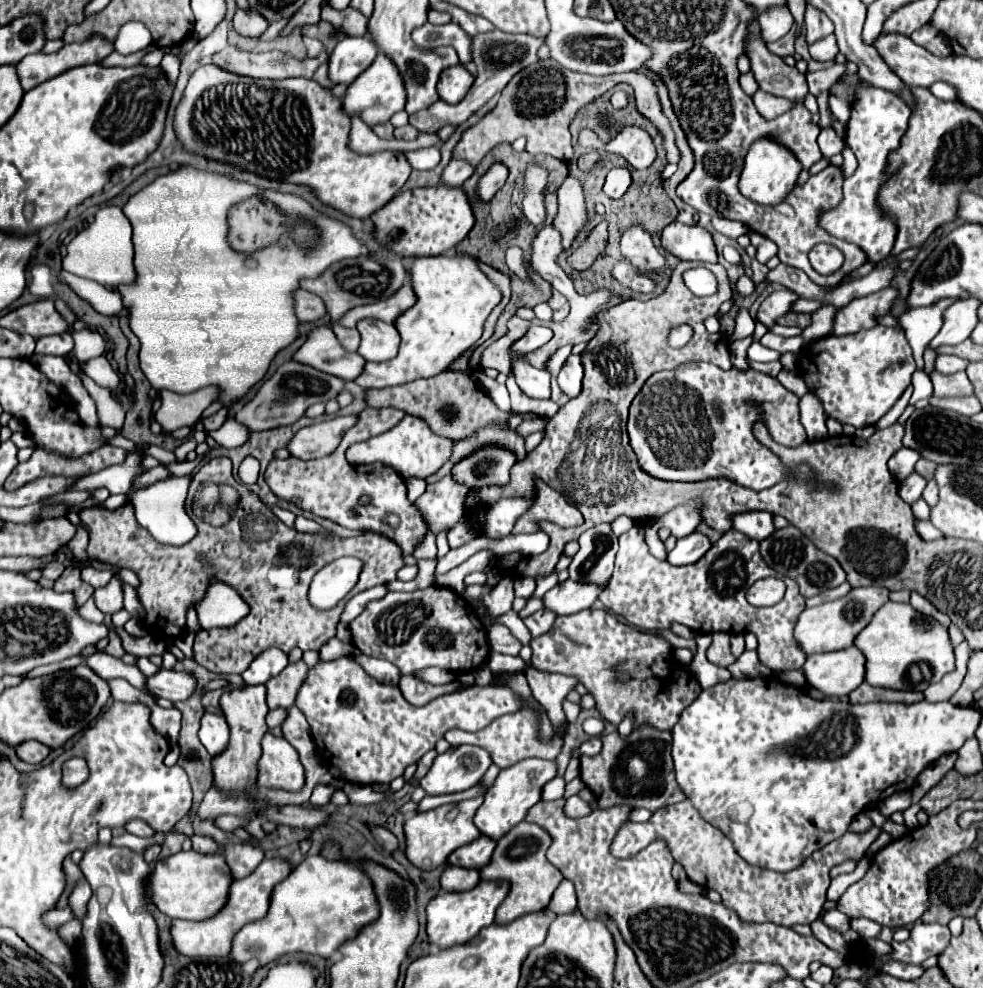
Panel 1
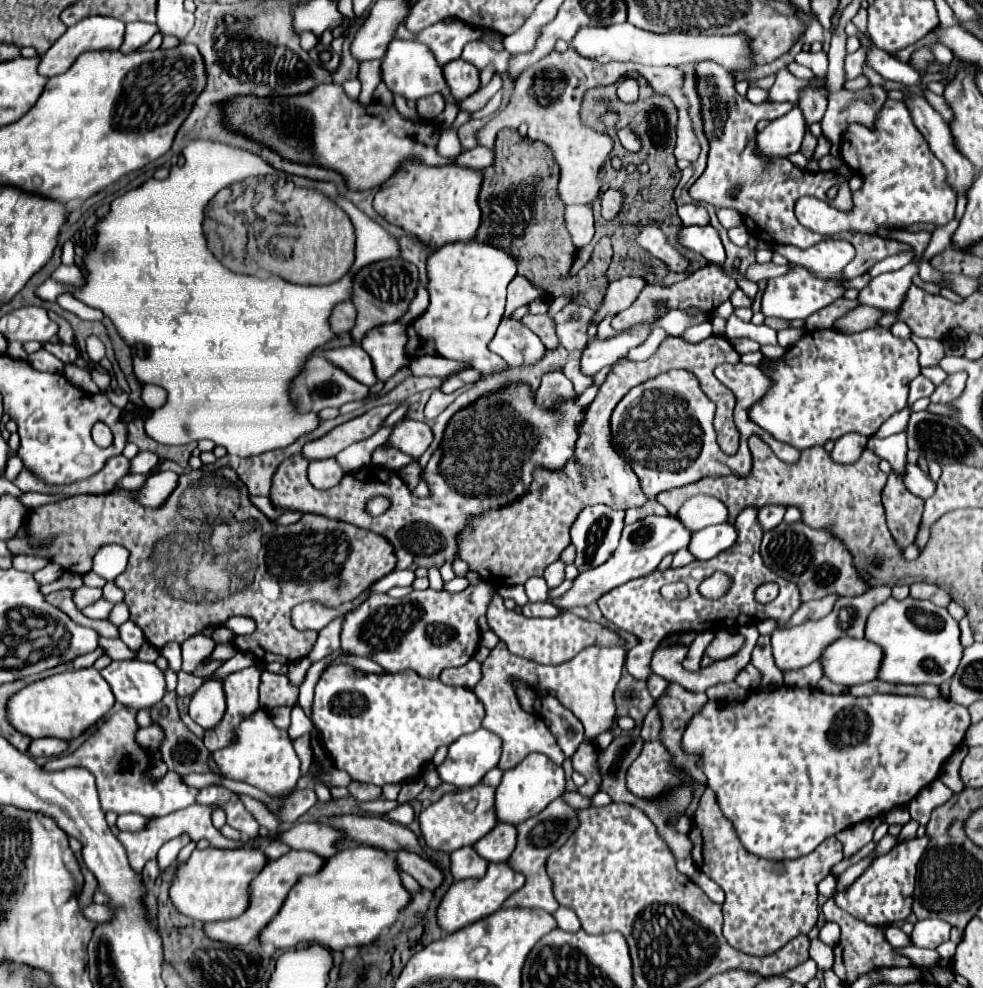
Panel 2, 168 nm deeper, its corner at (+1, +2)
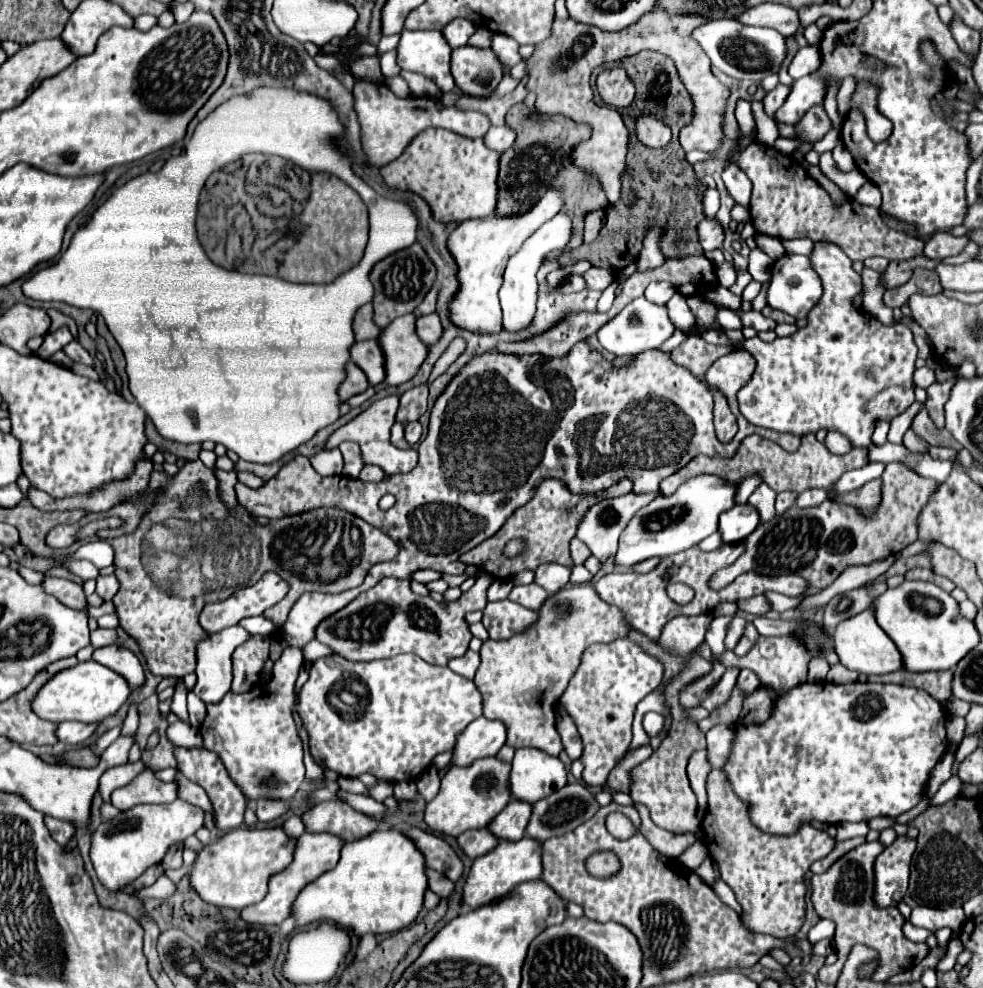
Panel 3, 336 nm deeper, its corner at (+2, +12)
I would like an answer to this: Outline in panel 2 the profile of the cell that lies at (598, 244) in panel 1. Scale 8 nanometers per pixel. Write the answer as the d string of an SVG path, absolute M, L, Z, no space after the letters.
M501 130L495 142L495 164L485 168L483 186L479 194L481 226L477 230L477 242L491 242L501 246L517 258L517 274L525 276L533 286L545 290L549 298L569 296L573 304L589 306L597 310L597 302L609 284L605 273L611 262L611 240L603 236L591 260L579 270L576 276L569 274L569 266L575 256L575 246L563 224L565 204L557 196L559 166L553 160L551 150L541 142L521 138L517 130Z

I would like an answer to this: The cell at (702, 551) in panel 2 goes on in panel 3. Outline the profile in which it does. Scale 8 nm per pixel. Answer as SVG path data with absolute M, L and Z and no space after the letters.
M738 504L720 516L720 528L726 544L736 544L748 538L760 526L760 514L752 504Z

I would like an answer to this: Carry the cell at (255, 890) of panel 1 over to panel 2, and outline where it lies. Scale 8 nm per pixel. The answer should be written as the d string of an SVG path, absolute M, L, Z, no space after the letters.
M289 850L281 858L267 862L261 870L261 874L253 880L253 886L249 886L249 910L245 910L245 914L241 914L233 920L207 922L203 926L205 936L213 938L217 942L231 944L231 946L249 944L251 940L257 938L259 930L273 918L273 914L277 914L277 910L281 908L281 902L285 900L285 896L289 894L289 890L297 882L297 878L303 874L315 874L323 866L323 862L325 862L325 858L317 856L315 852L303 852L303 850Z

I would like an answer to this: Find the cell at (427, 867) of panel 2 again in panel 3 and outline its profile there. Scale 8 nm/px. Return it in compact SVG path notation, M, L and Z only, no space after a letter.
M428 870L428 880L430 880L430 890L436 892L440 898L448 898L454 892L454 884L446 876L434 870Z

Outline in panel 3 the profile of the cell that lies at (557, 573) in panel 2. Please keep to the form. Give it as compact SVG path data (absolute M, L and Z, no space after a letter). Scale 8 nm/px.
M542 564L534 570L534 584L544 588L548 594L558 592L570 582L570 570L560 564Z

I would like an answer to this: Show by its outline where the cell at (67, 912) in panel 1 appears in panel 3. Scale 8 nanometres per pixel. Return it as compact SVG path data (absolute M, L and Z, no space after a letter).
M160 876L152 886L137 889L132 896L140 898L140 900L148 898L148 896L152 896L152 898L168 898L168 894L172 894L174 890L176 890L176 884L170 878Z

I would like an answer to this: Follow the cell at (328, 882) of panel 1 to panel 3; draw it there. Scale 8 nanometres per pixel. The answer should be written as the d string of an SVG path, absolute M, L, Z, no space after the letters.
M396 828L376 830L342 848L340 862L310 882L294 902L298 926L328 920L352 928L356 936L386 934L410 926L422 910L428 890L426 860L416 844Z

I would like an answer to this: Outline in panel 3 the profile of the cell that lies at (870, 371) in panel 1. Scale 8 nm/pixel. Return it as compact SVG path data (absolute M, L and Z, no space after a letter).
M816 244L810 256L812 268L822 278L824 294L820 302L808 314L808 324L786 338L776 338L774 342L762 342L758 336L742 340L734 344L726 334L708 330L702 338L710 344L728 344L740 350L746 350L756 360L756 370L748 384L744 384L738 392L738 404L742 416L762 428L772 428L778 432L792 432L798 436L806 436L816 430L840 430L854 448L870 446L870 436L878 420L890 422L898 414L902 414L908 406L914 404L914 362L916 362L916 344L912 338L912 330L904 324L886 326L876 320L872 314L854 306L852 288L862 288L860 274L854 272L852 260L838 248L836 244Z

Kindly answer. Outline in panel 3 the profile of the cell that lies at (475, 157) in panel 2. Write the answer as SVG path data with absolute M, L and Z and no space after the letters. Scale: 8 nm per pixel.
M506 124L504 126L492 126L488 130L488 134L484 136L484 142L488 148L492 150L498 150L498 152L504 152L508 150L516 140L516 132L512 132L512 128L508 128Z

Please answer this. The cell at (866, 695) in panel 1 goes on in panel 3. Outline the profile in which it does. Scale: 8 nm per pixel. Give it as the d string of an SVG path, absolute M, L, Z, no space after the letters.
M898 670L882 676L868 676L870 682L892 682L892 684L904 684L904 686L916 686L920 690L926 690L934 700L946 702L952 692L950 692L950 682L952 682L952 670L944 672L908 672L908 670Z

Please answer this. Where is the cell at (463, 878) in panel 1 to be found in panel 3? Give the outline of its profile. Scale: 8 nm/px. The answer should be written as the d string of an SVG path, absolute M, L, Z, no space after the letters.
M488 828L468 830L468 832L464 832L464 834L458 836L460 848L462 848L462 850L466 852L466 856L470 856L470 858L484 856L486 852L490 852L492 848L496 848L498 842L500 842L500 838L496 838Z

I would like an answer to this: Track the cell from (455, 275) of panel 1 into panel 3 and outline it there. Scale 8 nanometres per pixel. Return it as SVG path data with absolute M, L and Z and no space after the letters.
M548 190L528 212L512 216L488 216L484 220L464 220L456 230L450 232L448 250L458 264L460 292L450 302L450 318L456 326L470 332L500 332L502 328L502 310L498 302L498 290L502 286L502 274L510 256L518 252L528 236L534 234L544 222L554 218L564 206L560 190Z

